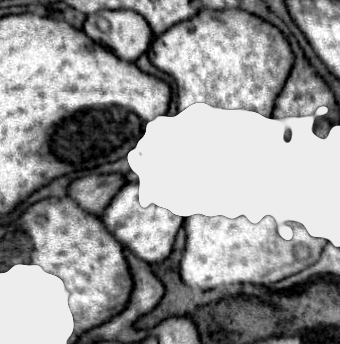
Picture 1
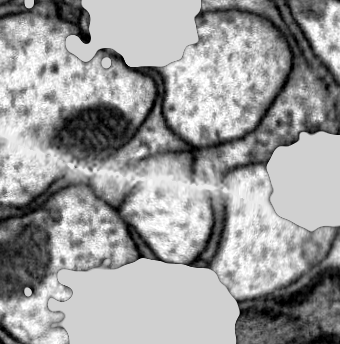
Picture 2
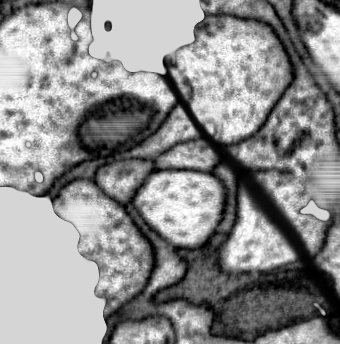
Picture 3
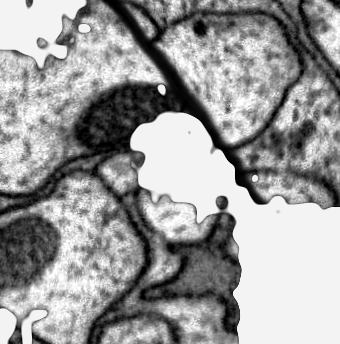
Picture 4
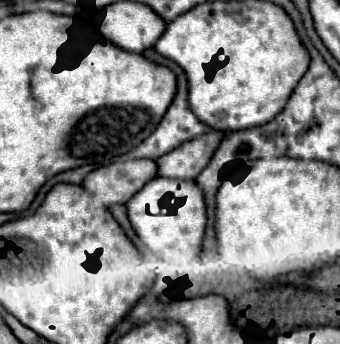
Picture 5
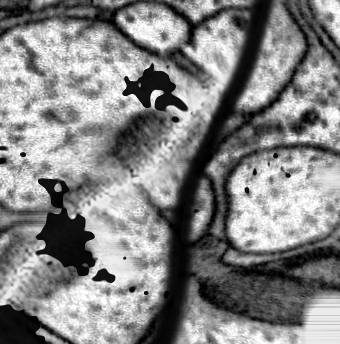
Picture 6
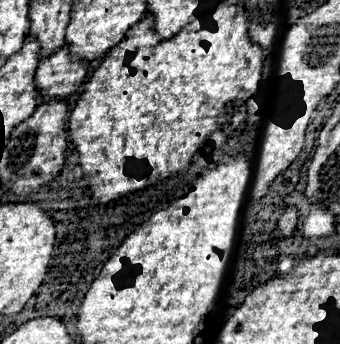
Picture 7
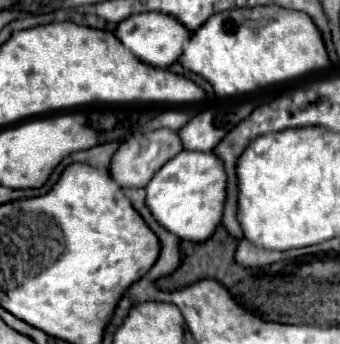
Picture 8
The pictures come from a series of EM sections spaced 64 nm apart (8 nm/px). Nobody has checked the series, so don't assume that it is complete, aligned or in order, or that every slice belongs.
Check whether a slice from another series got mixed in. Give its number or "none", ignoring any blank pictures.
7

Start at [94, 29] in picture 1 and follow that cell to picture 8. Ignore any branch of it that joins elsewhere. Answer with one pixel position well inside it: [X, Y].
[156, 38]

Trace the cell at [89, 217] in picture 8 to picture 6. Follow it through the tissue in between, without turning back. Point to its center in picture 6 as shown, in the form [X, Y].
[143, 269]

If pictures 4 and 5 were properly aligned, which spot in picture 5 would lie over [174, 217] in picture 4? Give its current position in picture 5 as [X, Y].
[157, 235]

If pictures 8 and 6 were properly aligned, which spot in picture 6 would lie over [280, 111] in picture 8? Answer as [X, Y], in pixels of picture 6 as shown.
[272, 131]

